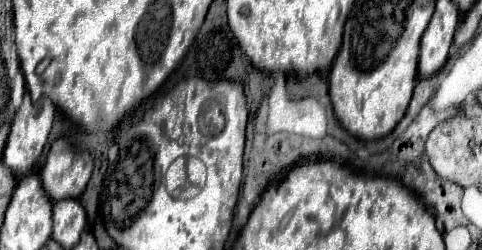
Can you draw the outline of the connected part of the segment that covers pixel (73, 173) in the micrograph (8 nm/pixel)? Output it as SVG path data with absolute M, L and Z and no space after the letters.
M60 138L50 146L46 164L42 166L42 188L52 202L64 198L80 198L92 174L92 156L88 152L76 152Z

